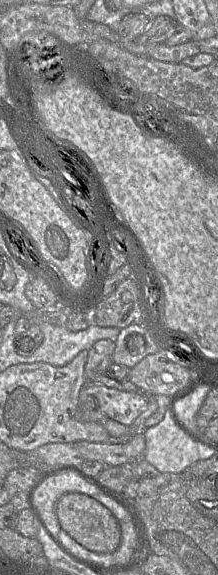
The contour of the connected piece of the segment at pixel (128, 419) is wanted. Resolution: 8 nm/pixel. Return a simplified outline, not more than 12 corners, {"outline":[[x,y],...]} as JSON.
{"outline":[[87,382],[110,419],[131,426],[147,409],[134,392]]}

